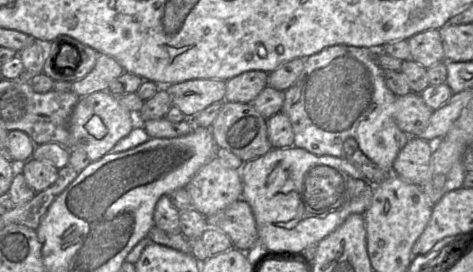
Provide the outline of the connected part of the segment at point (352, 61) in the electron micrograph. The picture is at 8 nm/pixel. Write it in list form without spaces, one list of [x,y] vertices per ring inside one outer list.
[[[349,45],[324,48],[304,60],[304,68],[296,81],[285,90],[281,112],[292,124],[294,146],[318,156],[344,157],[344,142],[354,138],[360,150],[384,172],[392,172],[393,162],[410,136],[401,131],[393,119],[396,97],[386,86],[383,69],[376,61],[377,50]]]

